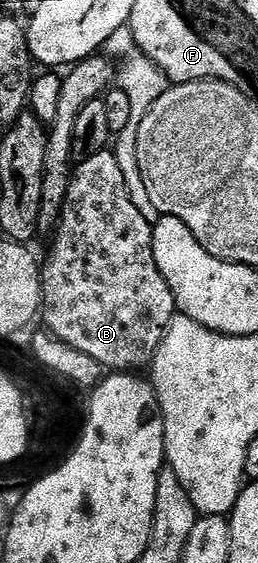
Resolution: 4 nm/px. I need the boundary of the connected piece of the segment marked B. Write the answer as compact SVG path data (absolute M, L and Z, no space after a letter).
M104 150L89 158L87 161L81 161L77 164L77 167L71 173L71 185L67 191L67 197L65 198L65 206L63 207L63 213L59 219L59 227L55 229L53 233L53 239L55 241L51 244L51 257L45 260L42 265L41 271L43 274L43 306L41 309L41 320L44 320L46 331L50 332L52 336L55 336L61 342L65 342L69 346L73 346L73 350L81 350L81 354L89 354L89 358L97 358L97 362L102 364L104 369L114 370L119 374L131 374L136 370L143 370L150 365L151 361L154 360L157 350L161 346L161 342L165 338L165 334L169 330L172 320L175 319L177 315L177 309L175 306L175 299L173 298L173 290L169 286L169 282L165 282L165 278L161 274L161 270L157 266L157 262L153 258L153 234L151 233L153 224L152 221L145 218L145 214L141 214L141 210L137 210L137 206L133 206L133 198L129 194L127 189L127 183L125 182L125 174L123 173L123 160L120 157L115 157L111 150Z

